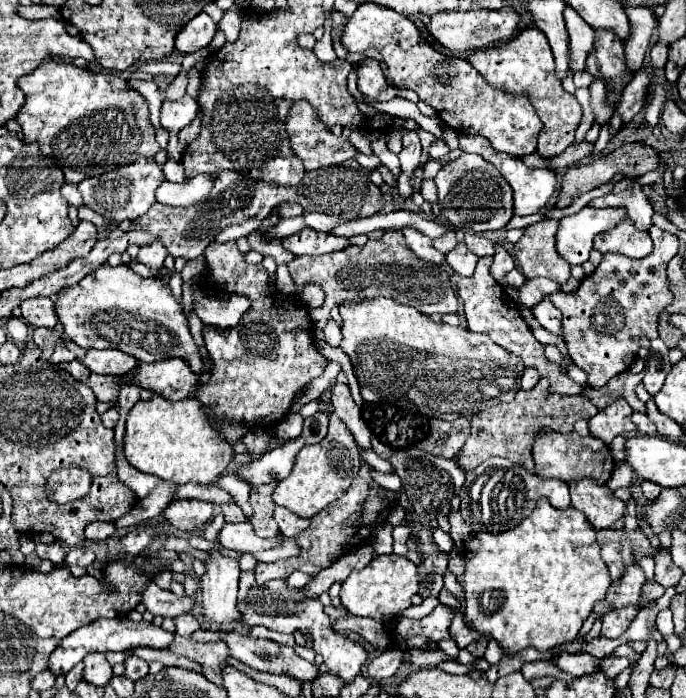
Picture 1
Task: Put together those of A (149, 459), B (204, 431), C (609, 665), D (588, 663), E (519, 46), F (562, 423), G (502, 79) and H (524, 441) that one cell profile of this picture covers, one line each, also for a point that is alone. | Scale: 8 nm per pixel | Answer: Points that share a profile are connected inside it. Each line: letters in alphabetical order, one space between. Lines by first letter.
A B
C
D
E G
F H

